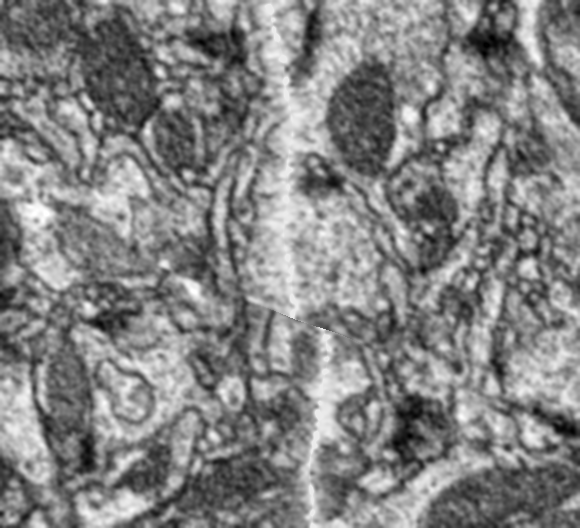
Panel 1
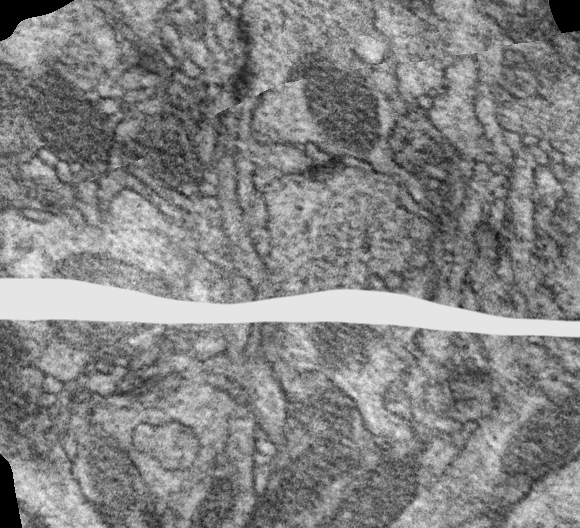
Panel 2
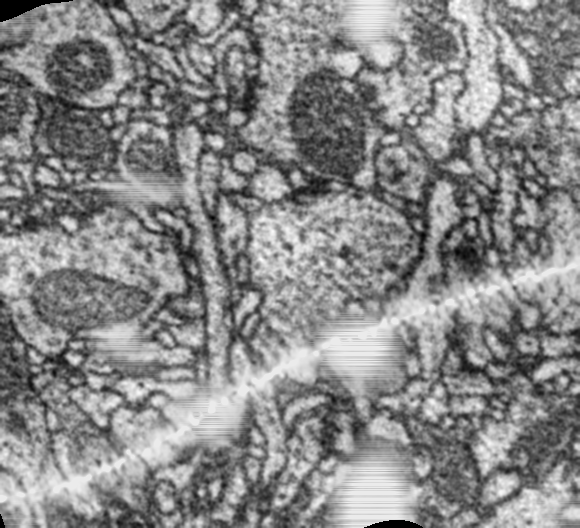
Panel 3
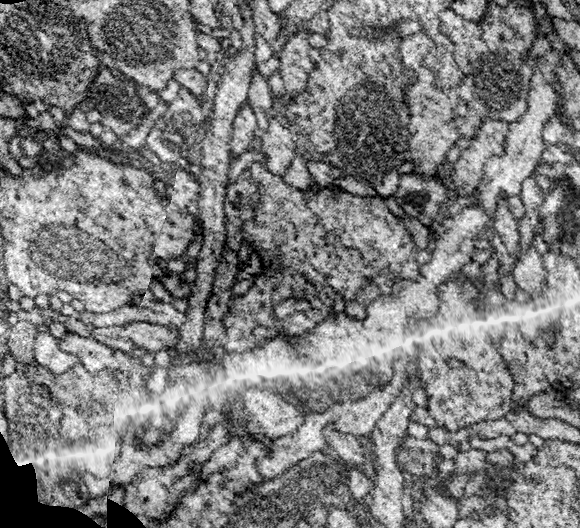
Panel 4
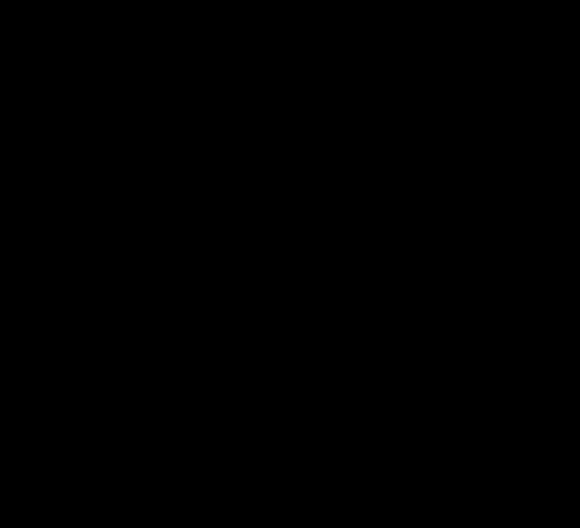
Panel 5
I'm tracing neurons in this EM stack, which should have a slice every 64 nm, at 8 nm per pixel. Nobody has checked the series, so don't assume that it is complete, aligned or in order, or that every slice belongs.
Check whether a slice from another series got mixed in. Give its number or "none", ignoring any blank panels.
none

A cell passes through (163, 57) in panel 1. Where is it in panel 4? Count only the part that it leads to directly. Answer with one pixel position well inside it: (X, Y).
(197, 83)

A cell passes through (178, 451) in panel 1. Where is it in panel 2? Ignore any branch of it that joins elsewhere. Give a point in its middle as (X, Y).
(240, 446)

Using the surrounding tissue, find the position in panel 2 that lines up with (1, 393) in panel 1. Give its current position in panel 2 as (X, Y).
(49, 502)

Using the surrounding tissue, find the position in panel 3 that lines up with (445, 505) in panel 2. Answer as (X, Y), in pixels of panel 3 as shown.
(435, 501)

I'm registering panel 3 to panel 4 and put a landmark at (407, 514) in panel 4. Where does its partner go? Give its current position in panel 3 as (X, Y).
(477, 487)

